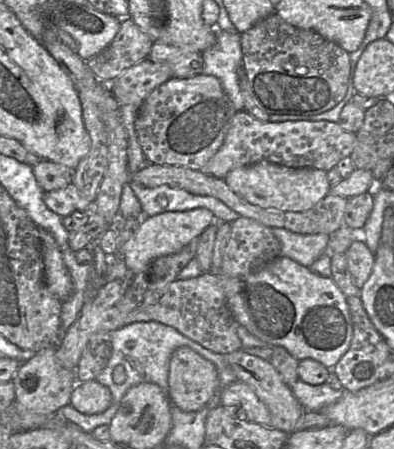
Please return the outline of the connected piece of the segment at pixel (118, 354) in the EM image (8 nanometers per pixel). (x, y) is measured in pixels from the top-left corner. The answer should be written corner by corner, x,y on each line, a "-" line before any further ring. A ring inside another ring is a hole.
156,321
135,322
118,328
110,333
112,341
112,354
106,367
99,373
96,380
108,387
112,395
111,406
102,413
87,415
79,412
71,405
59,409
59,414
66,420
78,425
86,432
93,432
99,426
110,425
115,416
125,393
134,385
141,382
154,383
160,386
166,393
168,391
168,374
172,353
179,347
187,346
211,361
217,368
221,386
228,386
237,381
236,376
226,362
225,354
215,353
179,333
171,326
-
117,366
122,366
126,372
125,382
116,384
113,380
113,371

